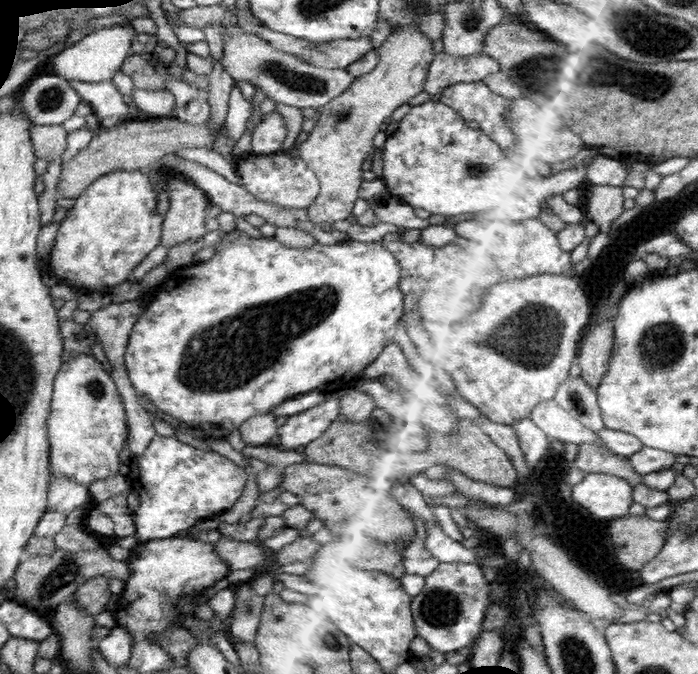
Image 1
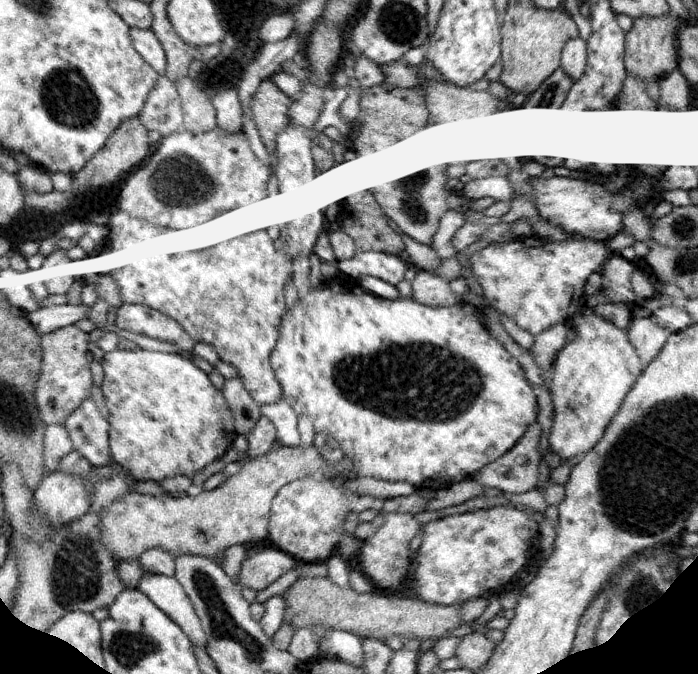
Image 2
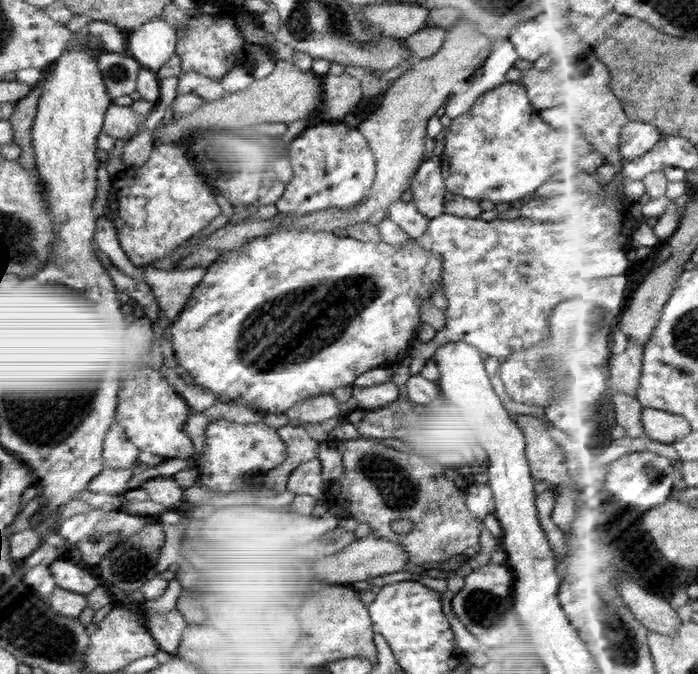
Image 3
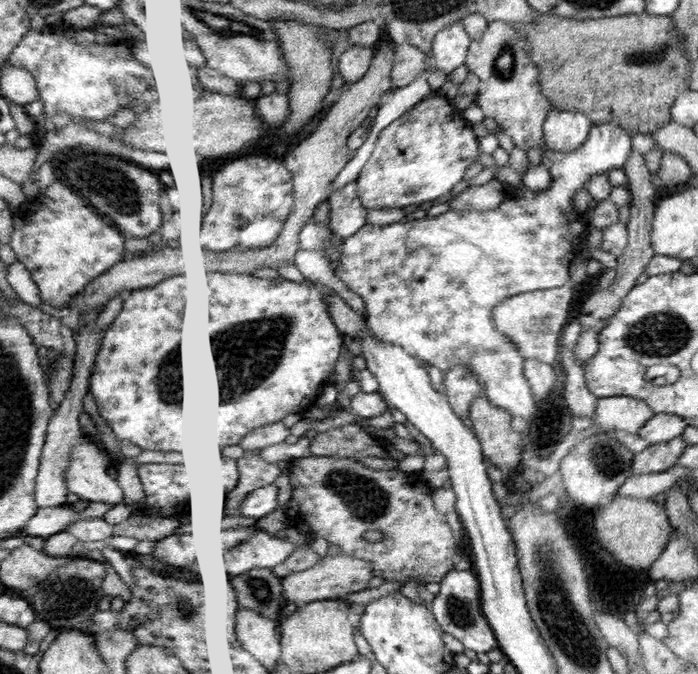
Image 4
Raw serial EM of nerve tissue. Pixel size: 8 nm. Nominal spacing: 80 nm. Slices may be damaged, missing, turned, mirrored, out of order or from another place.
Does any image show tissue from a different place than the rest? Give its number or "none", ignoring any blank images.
none

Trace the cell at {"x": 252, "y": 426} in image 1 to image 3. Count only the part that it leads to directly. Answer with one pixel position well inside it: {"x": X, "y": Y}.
{"x": 318, "y": 410}

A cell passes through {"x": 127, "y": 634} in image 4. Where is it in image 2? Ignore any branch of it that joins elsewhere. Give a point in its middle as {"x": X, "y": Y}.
{"x": 674, "y": 91}

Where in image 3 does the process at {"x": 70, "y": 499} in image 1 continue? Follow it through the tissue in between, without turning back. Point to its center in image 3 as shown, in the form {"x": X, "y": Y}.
{"x": 120, "y": 452}

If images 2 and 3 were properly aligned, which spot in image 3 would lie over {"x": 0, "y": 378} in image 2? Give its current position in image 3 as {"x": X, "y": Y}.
{"x": 643, "y": 66}

